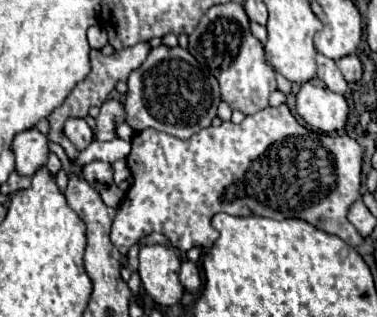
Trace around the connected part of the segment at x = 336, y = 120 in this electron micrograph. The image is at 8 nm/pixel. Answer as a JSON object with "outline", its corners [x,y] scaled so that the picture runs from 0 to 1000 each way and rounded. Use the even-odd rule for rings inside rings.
{"outline":[[[841,243],[798,262],[782,300],[782,344],[814,394],[862,420],[910,413],[926,363],[915,306],[873,287]]]}

